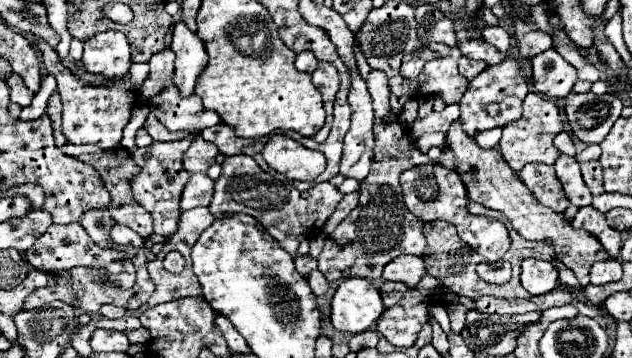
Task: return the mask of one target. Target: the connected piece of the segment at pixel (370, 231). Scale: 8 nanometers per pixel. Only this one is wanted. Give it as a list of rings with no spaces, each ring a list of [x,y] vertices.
[[[370,70],[368,78],[368,92],[374,100],[374,134],[376,134],[376,146],[374,146],[374,164],[370,170],[370,176],[360,186],[360,202],[358,206],[346,216],[334,234],[328,236],[326,246],[322,248],[322,254],[318,256],[318,270],[326,276],[328,282],[336,282],[340,278],[350,276],[362,276],[368,280],[378,280],[382,276],[384,264],[390,260],[402,256],[402,254],[416,254],[422,256],[426,248],[426,238],[422,234],[424,222],[412,214],[402,196],[402,188],[398,182],[398,176],[414,166],[420,164],[438,164],[444,168],[456,168],[456,158],[450,148],[442,150],[438,160],[430,160],[428,154],[420,152],[414,144],[414,138],[410,136],[410,130],[404,128],[398,120],[388,120],[390,114],[390,86],[388,78],[382,70]]]

